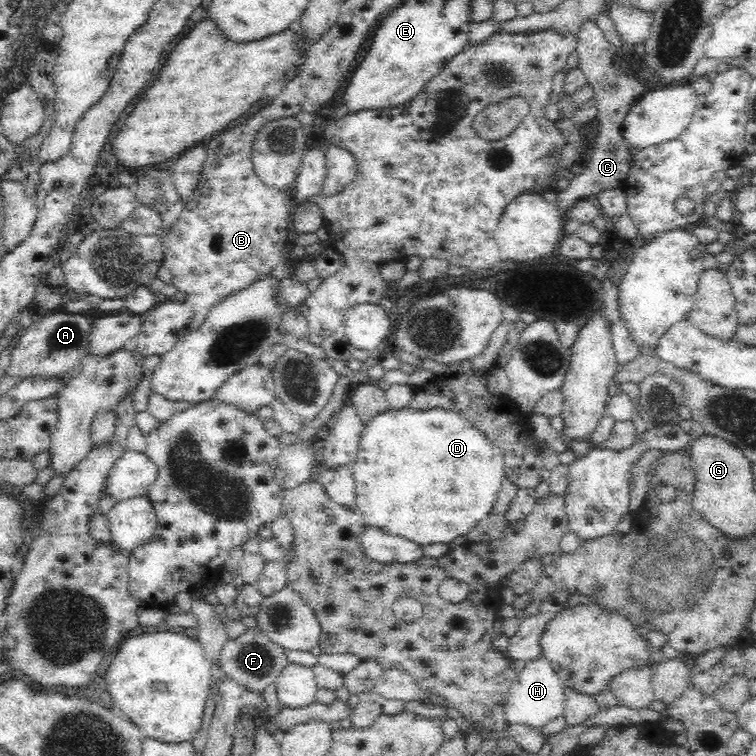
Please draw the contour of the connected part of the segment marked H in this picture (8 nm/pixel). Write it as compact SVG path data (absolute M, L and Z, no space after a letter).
M540 654L529 661L520 672L517 672L515 682L510 687L505 719L510 723L524 723L542 727L550 720L563 715L564 687L546 655Z

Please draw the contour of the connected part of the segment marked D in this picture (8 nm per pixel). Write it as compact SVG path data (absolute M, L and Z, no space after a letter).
M409 406L388 410L370 420L361 432L357 457L351 465L356 483L354 509L361 514L365 526L380 528L414 545L449 545L458 536L469 534L480 520L493 512L496 494L502 480L507 478L505 466L504 451L453 410L436 407L415 411Z

